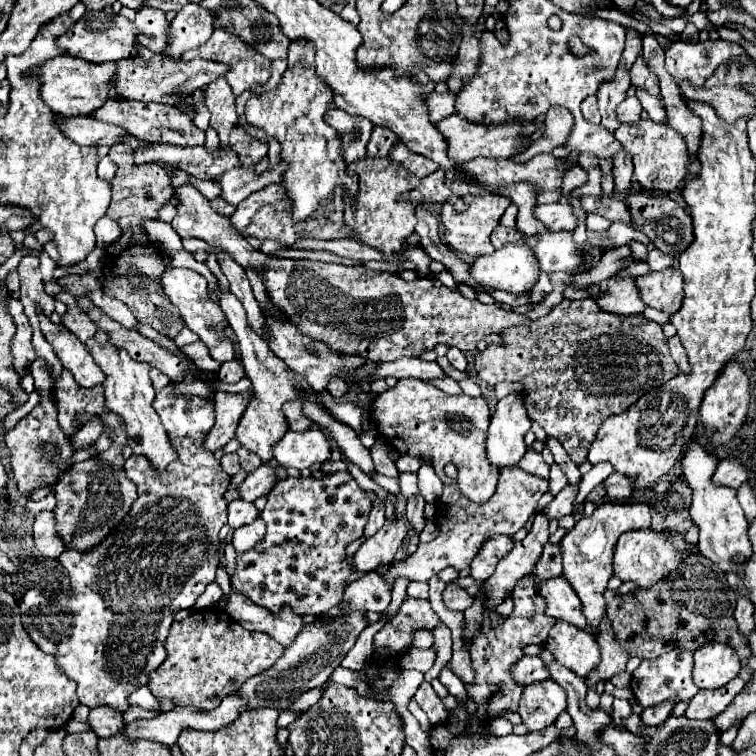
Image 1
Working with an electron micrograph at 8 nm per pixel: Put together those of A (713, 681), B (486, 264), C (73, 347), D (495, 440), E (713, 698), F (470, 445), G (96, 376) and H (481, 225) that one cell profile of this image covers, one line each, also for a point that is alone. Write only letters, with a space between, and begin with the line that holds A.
A
B
C G
D
E
F
H

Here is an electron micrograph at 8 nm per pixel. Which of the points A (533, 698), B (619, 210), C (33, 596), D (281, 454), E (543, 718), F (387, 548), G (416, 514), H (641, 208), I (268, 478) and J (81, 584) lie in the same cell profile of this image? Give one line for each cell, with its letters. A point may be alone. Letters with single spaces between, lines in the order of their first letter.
A E
B
C J
D
F
G
H
I

